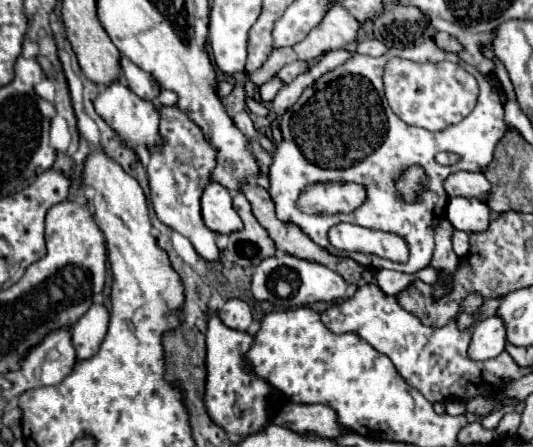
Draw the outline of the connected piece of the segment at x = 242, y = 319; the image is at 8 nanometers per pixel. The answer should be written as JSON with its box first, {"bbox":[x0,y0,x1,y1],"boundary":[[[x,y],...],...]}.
{"bbox":[218,299,252,331],"boundary":[[[230,299],[224,303],[224,307],[218,311],[220,321],[236,331],[248,331],[252,325],[252,313],[250,307],[240,299]]]}

